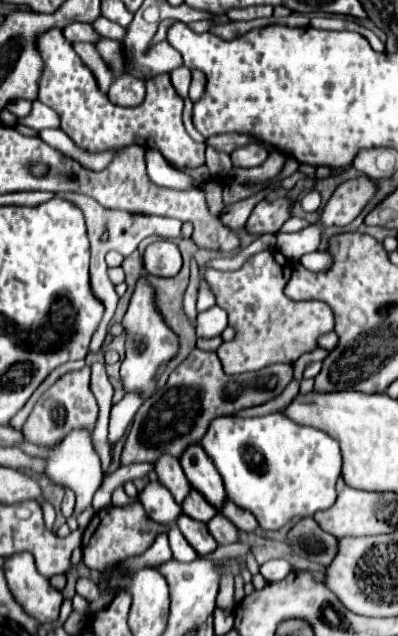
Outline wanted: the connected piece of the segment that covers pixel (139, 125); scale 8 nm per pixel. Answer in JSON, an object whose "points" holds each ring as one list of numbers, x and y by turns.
{"points":[[49,30,39,42,45,58,45,74,41,78,41,102,53,108,61,116,61,130,87,152,105,152,129,144,143,148,157,148,177,168,199,168,205,164,205,146,191,140,185,132,181,114,183,100,175,92,169,74,159,74,147,80,147,98,135,108,121,108,109,102,99,92,91,70,75,54,71,42,67,42,61,30]]}

